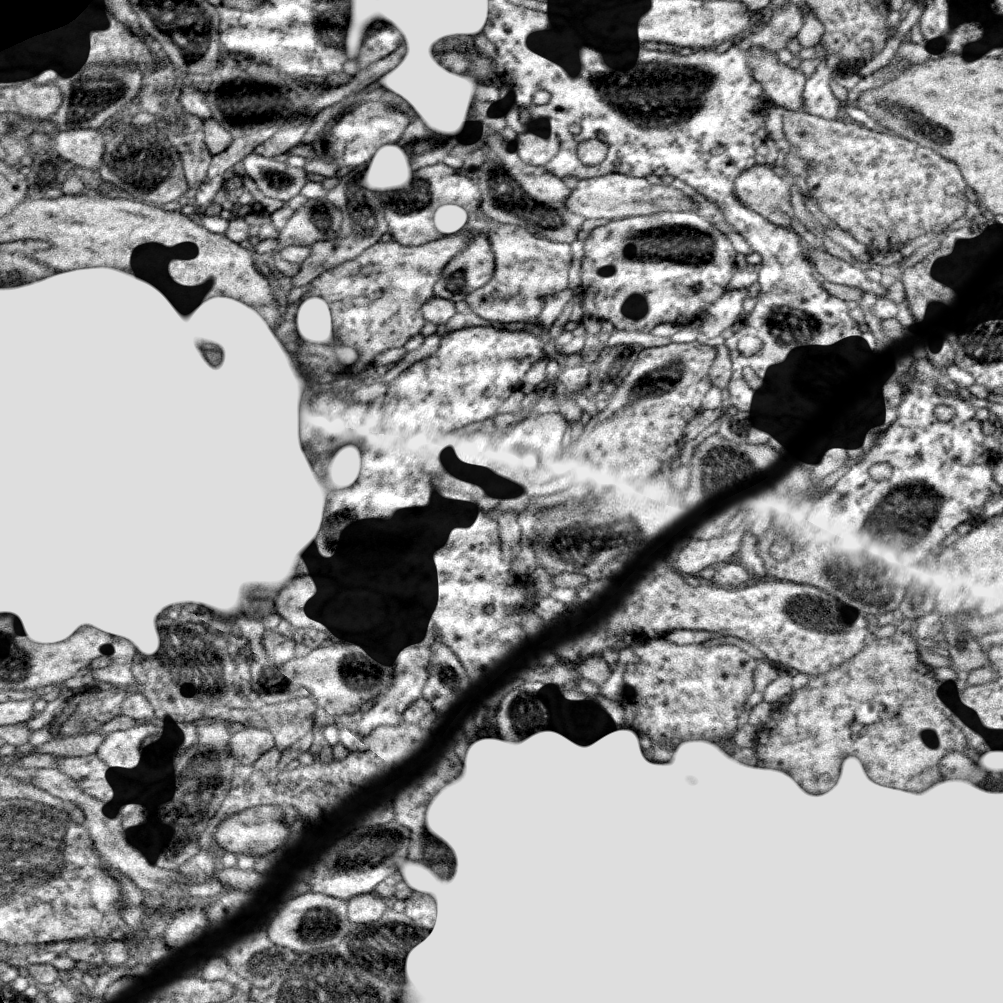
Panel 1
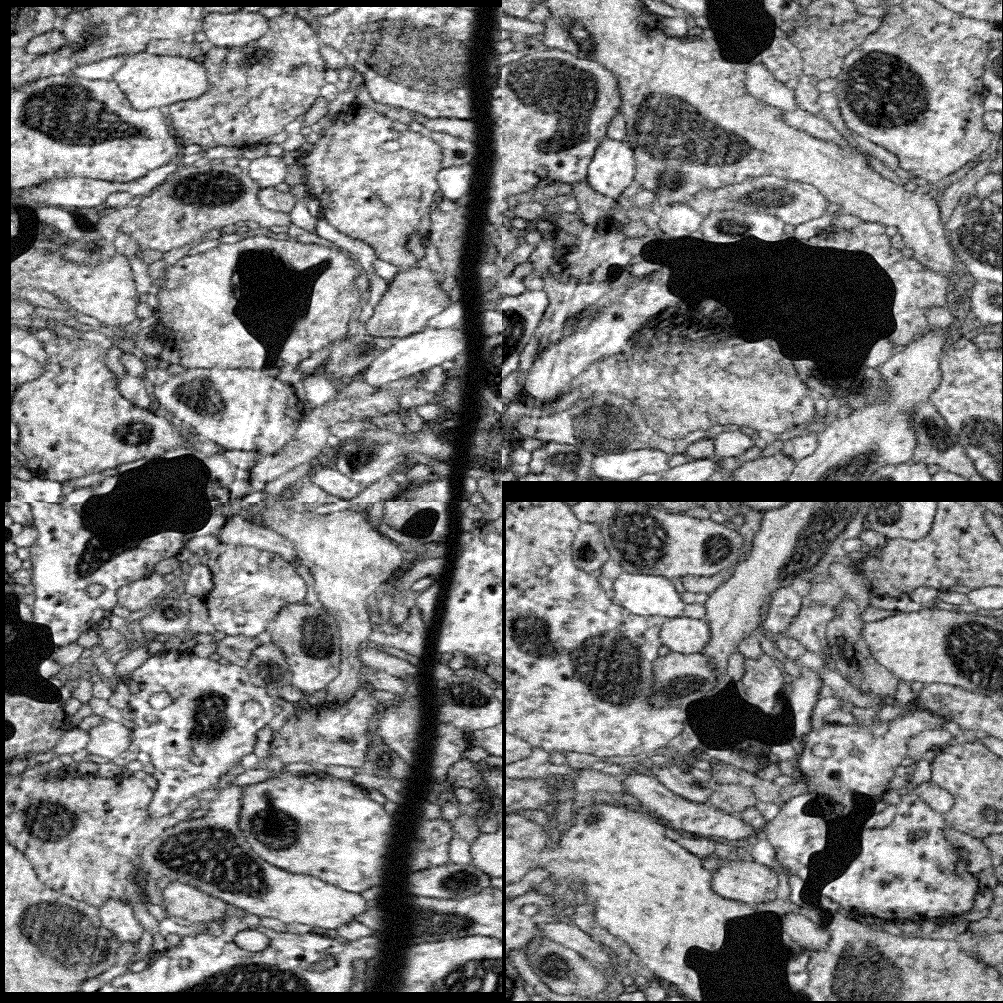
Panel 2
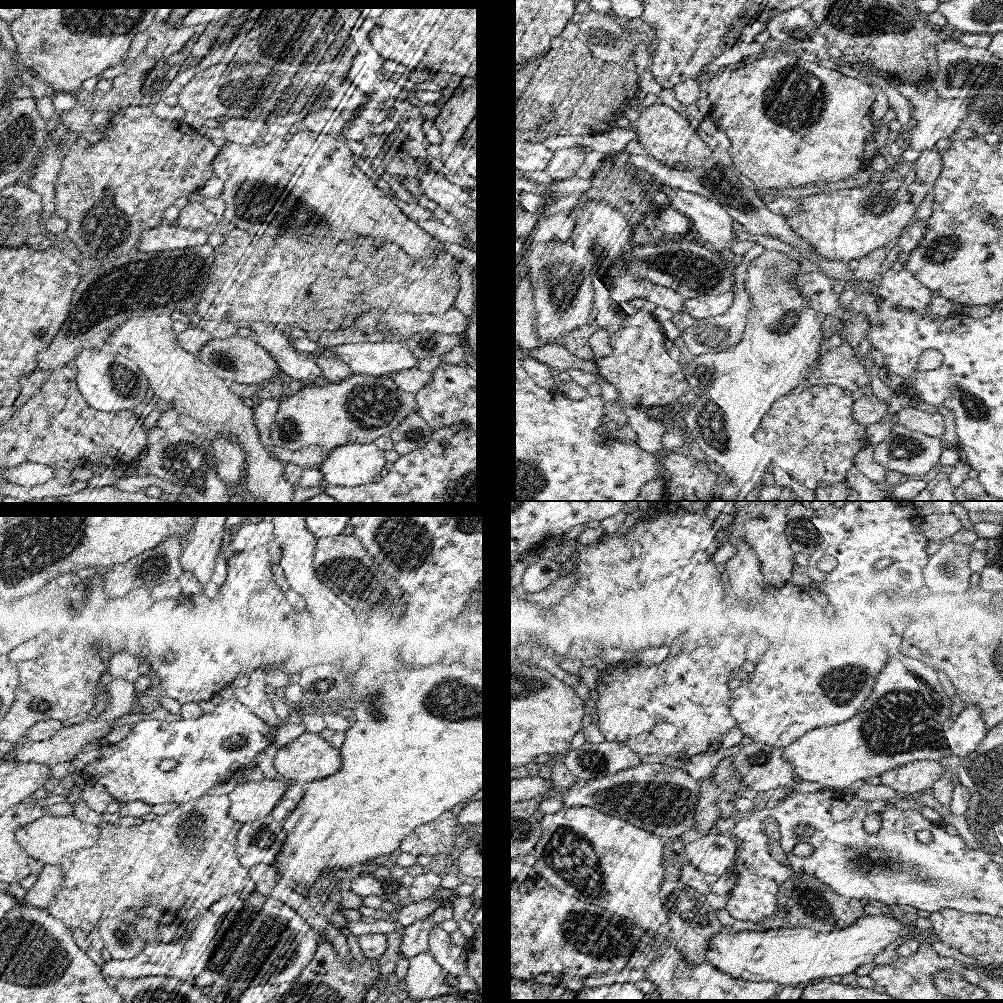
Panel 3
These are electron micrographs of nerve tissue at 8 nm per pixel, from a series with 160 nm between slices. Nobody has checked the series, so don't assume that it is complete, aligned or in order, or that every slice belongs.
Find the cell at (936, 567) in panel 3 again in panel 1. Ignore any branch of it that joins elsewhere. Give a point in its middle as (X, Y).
(839, 272)

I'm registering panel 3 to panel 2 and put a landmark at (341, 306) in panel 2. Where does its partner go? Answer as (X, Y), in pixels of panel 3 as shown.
(718, 130)

